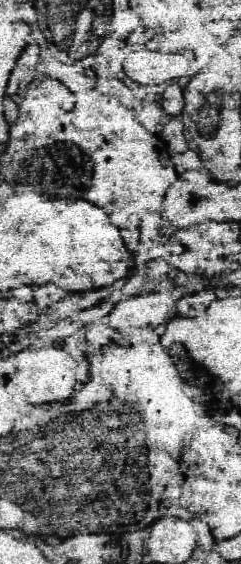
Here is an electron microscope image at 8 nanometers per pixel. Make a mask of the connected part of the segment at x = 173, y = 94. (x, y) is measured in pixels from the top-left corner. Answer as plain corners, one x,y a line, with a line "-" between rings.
171,84
165,92
163,98
159,102
159,108
169,114
169,116
179,116
185,108
185,100
183,100
183,88
179,88
177,84

